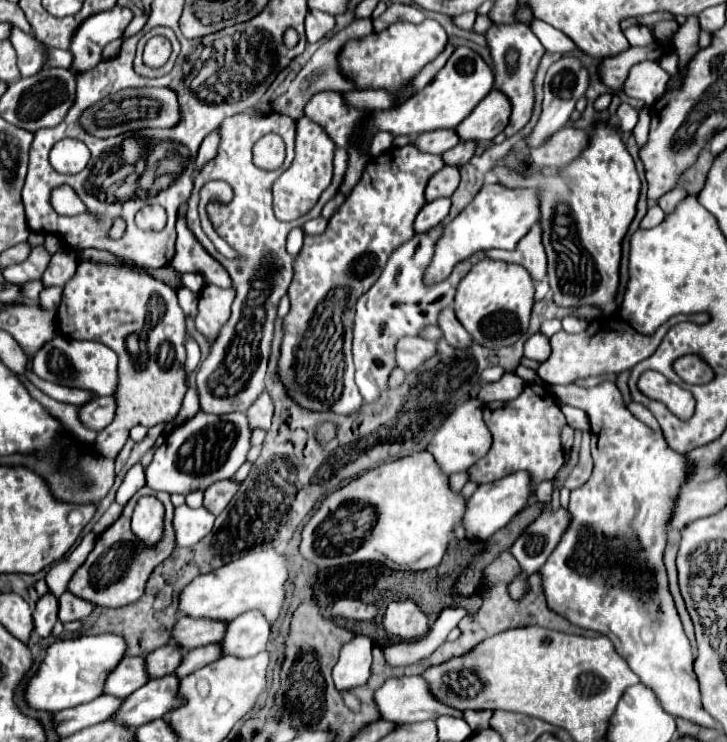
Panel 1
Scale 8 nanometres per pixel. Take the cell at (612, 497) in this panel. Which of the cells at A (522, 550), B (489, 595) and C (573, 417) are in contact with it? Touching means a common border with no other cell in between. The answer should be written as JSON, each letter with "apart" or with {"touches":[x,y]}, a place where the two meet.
{"A":{"touches":[558,541]},"B":{"touches":[564,618]},"C":{"touches":[581,411]}}

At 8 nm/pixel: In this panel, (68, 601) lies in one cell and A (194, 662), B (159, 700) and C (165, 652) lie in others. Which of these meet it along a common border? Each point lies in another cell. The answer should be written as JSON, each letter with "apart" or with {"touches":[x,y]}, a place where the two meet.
{"A":"apart","B":"apart","C":"apart"}

